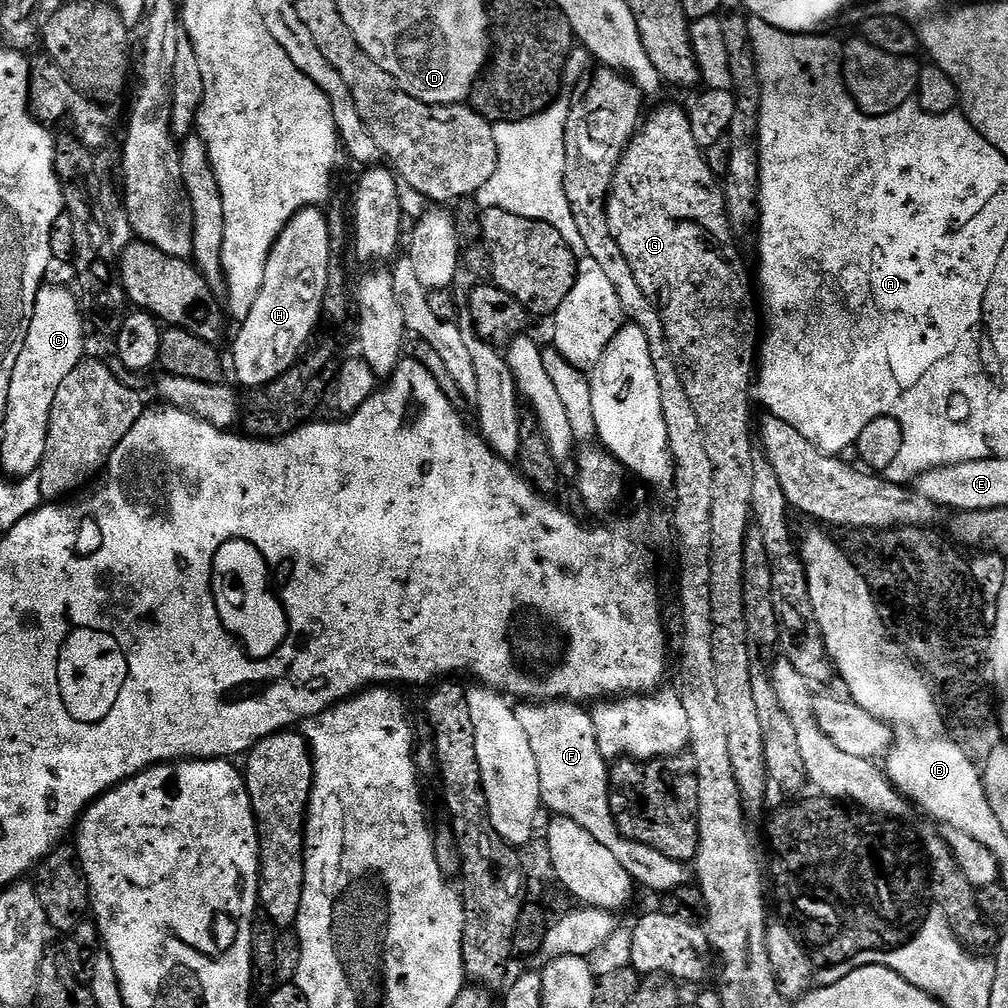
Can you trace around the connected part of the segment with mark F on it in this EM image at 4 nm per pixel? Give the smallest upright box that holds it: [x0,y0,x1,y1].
[516,702,690,894]

